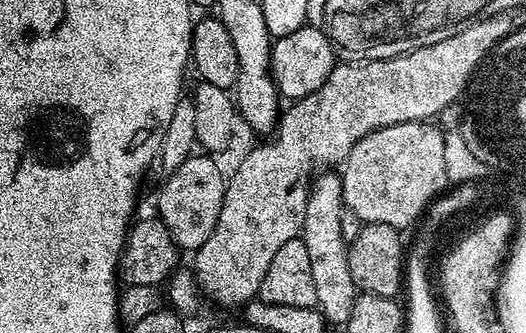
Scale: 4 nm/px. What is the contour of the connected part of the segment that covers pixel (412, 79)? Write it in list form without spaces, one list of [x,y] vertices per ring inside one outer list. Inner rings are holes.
[[[422,46],[415,48],[413,52],[403,52],[402,55],[389,60],[348,62],[352,64],[340,62],[333,68],[326,82],[322,82],[322,86],[314,90],[314,94],[303,96],[302,99],[283,109],[274,135],[265,139],[268,140],[265,144],[250,149],[241,158],[240,165],[233,170],[232,176],[230,172],[224,185],[224,205],[222,214],[218,214],[218,226],[214,226],[214,234],[210,234],[210,238],[206,238],[206,242],[202,242],[202,246],[195,249],[195,280],[200,292],[207,299],[209,296],[214,303],[221,304],[224,308],[237,307],[239,309],[248,301],[259,297],[262,278],[266,278],[266,270],[270,267],[270,261],[273,260],[276,251],[286,242],[295,240],[301,235],[310,191],[310,177],[313,175],[312,164],[317,164],[320,170],[336,166],[332,164],[338,163],[339,165],[347,161],[348,155],[352,153],[352,147],[370,133],[386,126],[405,124],[415,120],[431,121],[440,115],[440,111],[436,109],[436,102],[440,102],[444,108],[452,104],[450,98],[453,98],[452,94],[456,92],[456,88],[464,87],[450,86],[448,80],[460,78],[460,80],[471,81],[474,73],[470,70],[462,70],[462,66],[458,66],[458,70],[450,68],[450,72],[444,64],[436,68],[436,58],[438,54],[434,46]],[[438,70],[444,72],[440,74],[442,76],[440,98],[436,98],[438,96],[438,88],[436,88]]]

